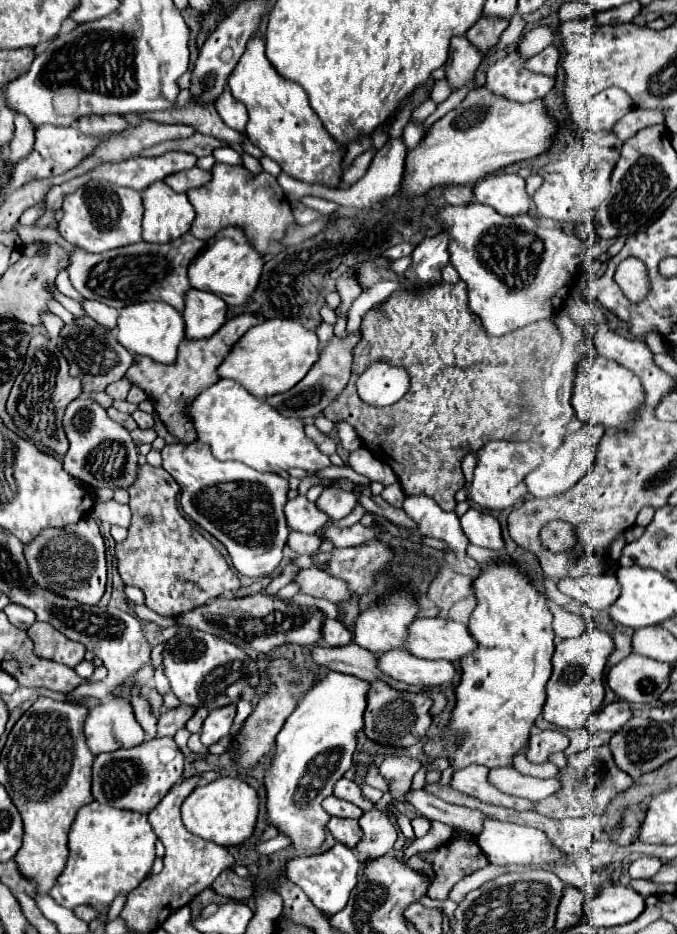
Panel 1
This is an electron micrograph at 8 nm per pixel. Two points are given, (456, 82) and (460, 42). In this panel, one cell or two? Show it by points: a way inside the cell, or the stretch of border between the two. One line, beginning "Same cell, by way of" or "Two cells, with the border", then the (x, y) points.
Same cell, by way of (459, 79)

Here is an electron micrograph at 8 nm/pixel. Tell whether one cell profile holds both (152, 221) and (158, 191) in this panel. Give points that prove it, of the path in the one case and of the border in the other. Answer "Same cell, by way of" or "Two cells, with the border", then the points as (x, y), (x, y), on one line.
Same cell, by way of (158, 206)

